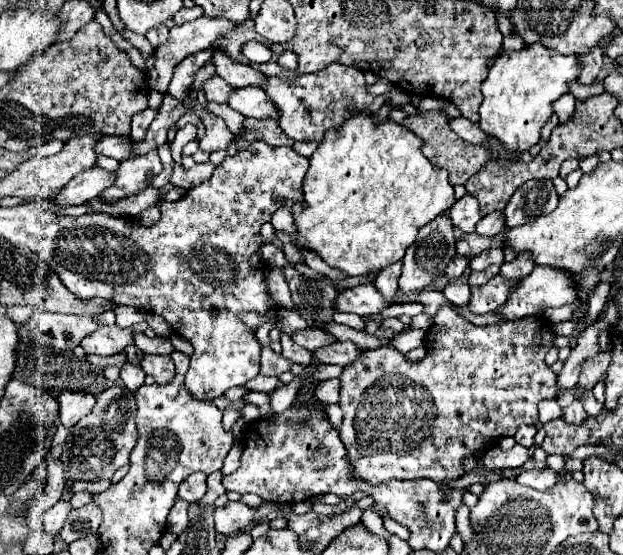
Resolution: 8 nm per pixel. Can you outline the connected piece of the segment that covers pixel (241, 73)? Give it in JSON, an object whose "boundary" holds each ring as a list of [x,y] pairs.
{"boundary":[[[225,52],[213,54],[215,70],[217,74],[231,86],[231,88],[245,88],[245,86],[263,86],[267,82],[267,76],[263,72],[257,72],[251,66],[239,64],[233,58],[229,58]]]}

